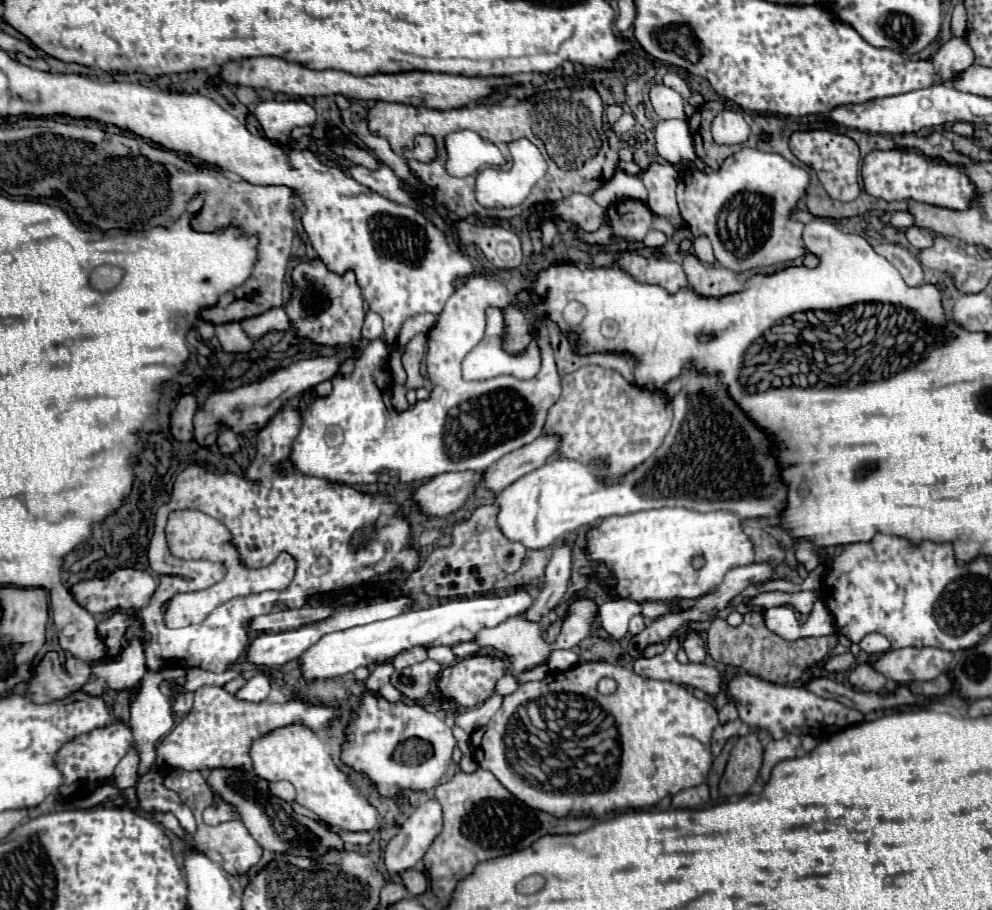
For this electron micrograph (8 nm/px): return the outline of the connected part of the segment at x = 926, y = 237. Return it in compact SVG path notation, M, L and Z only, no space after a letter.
M911 227L911 229L907 229L907 239L909 239L909 243L915 247L915 249L927 249L927 247L933 247L933 235L931 235L931 231L927 231L927 229L921 229L921 227Z

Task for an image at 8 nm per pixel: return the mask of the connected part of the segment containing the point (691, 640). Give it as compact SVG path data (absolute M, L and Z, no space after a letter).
M689 631L685 641L683 641L683 649L689 657L689 661L693 663L703 663L705 657L707 657L707 651L705 651L705 641L701 637L699 631Z

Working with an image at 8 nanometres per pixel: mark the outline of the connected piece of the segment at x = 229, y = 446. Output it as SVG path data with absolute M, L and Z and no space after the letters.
M221 431L217 437L217 445L223 455L233 455L239 451L239 439L233 431Z

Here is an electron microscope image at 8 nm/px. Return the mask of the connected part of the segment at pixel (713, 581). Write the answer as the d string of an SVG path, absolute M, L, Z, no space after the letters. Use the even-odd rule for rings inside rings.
M661 507L661 509L631 513L631 515L609 517L587 533L587 551L589 551L589 559L607 563L607 567L615 573L617 583L611 591L617 593L621 599L631 599L637 603L703 597L705 593L715 591L717 585L721 585L723 575L729 567L749 565L753 563L753 557L755 557L753 541L743 531L741 517L729 511L699 513L699 511L685 509L685 507ZM697 551L705 555L705 567L699 571L691 567L691 559Z

